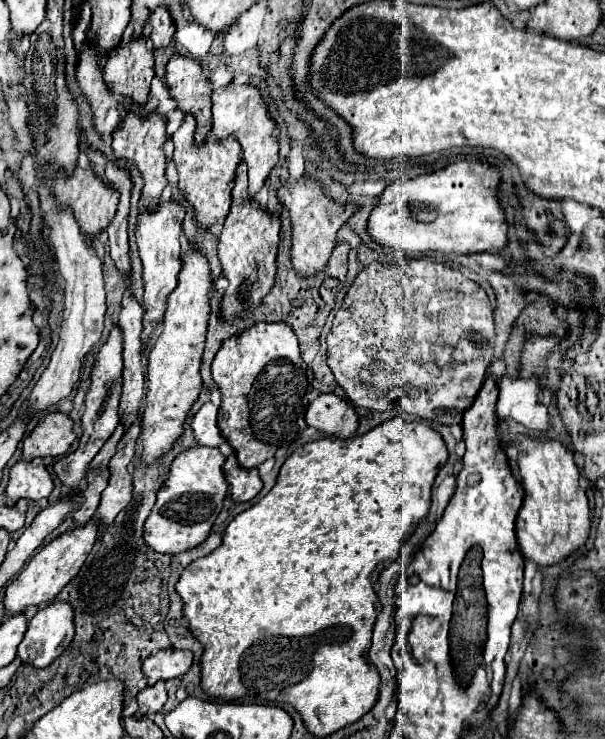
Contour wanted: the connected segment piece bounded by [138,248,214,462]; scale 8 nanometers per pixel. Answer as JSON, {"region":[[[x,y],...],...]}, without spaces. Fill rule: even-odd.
{"region":[[[190,248],[182,256],[182,270],[178,274],[178,286],[168,296],[168,308],[164,314],[164,330],[154,342],[148,356],[148,380],[150,390],[146,394],[146,408],[142,414],[142,442],[144,450],[138,460],[154,462],[158,456],[168,452],[176,438],[182,434],[182,424],[196,402],[202,378],[200,378],[200,358],[206,342],[206,328],[210,318],[210,292],[214,278],[206,256]]]}

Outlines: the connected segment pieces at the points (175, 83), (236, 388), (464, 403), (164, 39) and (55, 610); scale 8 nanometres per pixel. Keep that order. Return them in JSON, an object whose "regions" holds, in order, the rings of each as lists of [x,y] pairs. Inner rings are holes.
{"regions":[[[[174,52],[166,66],[166,84],[170,88],[170,96],[178,102],[178,108],[196,116],[196,142],[204,142],[212,128],[212,84],[206,70],[198,60]]],[[[258,322],[242,334],[234,334],[228,338],[212,364],[212,378],[222,392],[222,406],[218,412],[218,428],[222,430],[226,442],[234,448],[236,454],[230,454],[224,464],[224,474],[228,484],[232,486],[232,498],[236,502],[252,500],[262,490],[262,480],[258,474],[258,464],[272,458],[282,444],[290,444],[304,428],[306,428],[306,408],[308,408],[308,392],[310,380],[306,364],[302,362],[302,354],[298,348],[298,338],[286,322]]],[[[412,260],[410,264],[404,264],[404,266],[382,264],[382,262],[368,264],[364,270],[358,272],[354,284],[346,292],[342,308],[336,312],[330,334],[328,334],[328,366],[330,366],[332,374],[336,376],[336,382],[344,388],[346,396],[356,406],[376,410],[376,412],[386,412],[398,404],[404,412],[418,414],[420,418],[426,418],[438,426],[452,426],[452,424],[462,422],[462,414],[472,406],[472,400],[476,398],[476,394],[482,388],[486,370],[492,360],[492,352],[494,352],[494,312],[492,312],[486,292],[474,280],[466,278],[462,272],[452,270],[446,264],[438,264],[438,262],[430,262],[430,260]]],[[[158,6],[154,10],[154,14],[150,16],[150,24],[152,24],[152,32],[150,32],[148,40],[152,42],[152,46],[154,48],[168,46],[176,32],[176,22],[174,22],[170,10],[166,6]]],[[[54,600],[38,610],[30,620],[18,656],[28,656],[34,668],[46,668],[54,662],[74,638],[74,612],[64,600]]]]}

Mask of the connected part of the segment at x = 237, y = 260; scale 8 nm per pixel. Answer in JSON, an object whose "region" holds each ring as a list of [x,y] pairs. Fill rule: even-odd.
{"region":[[[244,160],[238,164],[236,172],[236,186],[232,190],[232,208],[226,216],[220,242],[218,242],[218,256],[222,262],[224,276],[228,278],[230,286],[222,300],[222,316],[232,320],[242,312],[256,308],[260,298],[264,298],[276,274],[276,252],[278,252],[278,232],[280,232],[280,218],[266,212],[254,200],[248,200],[248,168],[244,168]]]}

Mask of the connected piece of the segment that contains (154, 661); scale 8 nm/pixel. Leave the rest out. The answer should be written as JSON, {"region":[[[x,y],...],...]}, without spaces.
{"region":[[[160,650],[158,654],[152,654],[148,660],[144,660],[142,670],[148,676],[148,686],[154,686],[158,680],[172,680],[182,674],[186,674],[192,666],[192,650]]]}

